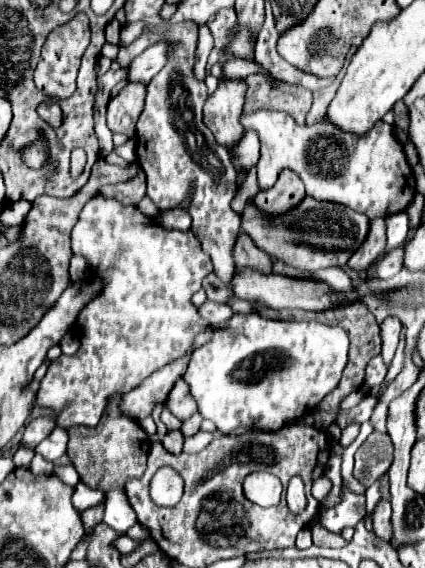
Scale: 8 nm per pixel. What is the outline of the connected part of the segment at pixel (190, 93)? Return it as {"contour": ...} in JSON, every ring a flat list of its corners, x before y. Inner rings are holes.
{"contour":[[176,24,170,26,166,32,166,42,174,42,174,54,170,54,170,62,166,68,152,78,148,84,148,94,146,94,146,106,140,114,140,120,136,124,136,134,138,134,138,146,136,146,136,156,138,164,142,166,146,178,148,178,148,196,152,202,158,206,158,210,170,210,174,206,182,204,182,198,186,194,194,192,192,202,190,202,190,216,192,216,192,230,198,234,202,242,202,250,206,250,214,262,214,274,230,286,232,276,234,276,234,258,232,258,232,248,236,244,236,238,240,234,240,216,232,212,230,202,236,192,236,172,230,166,230,156,228,148,220,146,212,132,206,128,202,122,202,106,206,102,206,84,198,82,192,74,194,68,194,50,198,44,198,28,190,24]]}

